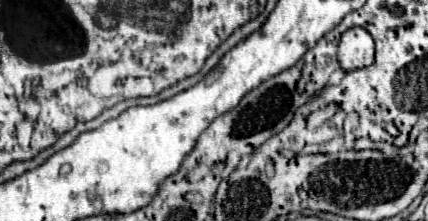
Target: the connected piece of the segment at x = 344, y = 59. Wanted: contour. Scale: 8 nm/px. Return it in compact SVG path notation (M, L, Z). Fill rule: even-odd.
M350 28L338 44L338 60L342 70L356 70L374 62L374 40L366 28Z

